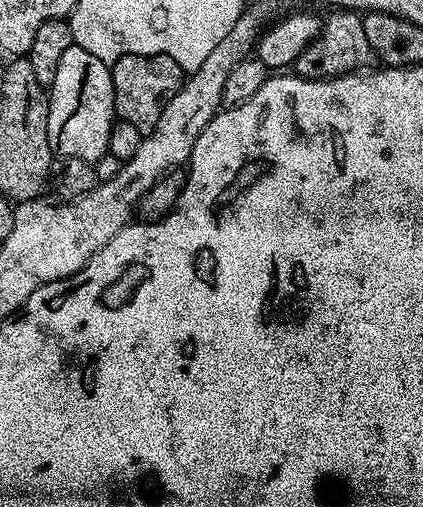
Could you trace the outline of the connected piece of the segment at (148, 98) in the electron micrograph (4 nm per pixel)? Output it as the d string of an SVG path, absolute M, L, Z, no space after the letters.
M121 55L111 65L113 75L113 99L115 100L115 116L125 123L133 123L137 131L144 135L157 127L157 119L161 119L161 111L169 99L181 88L185 80L183 68L169 55Z

